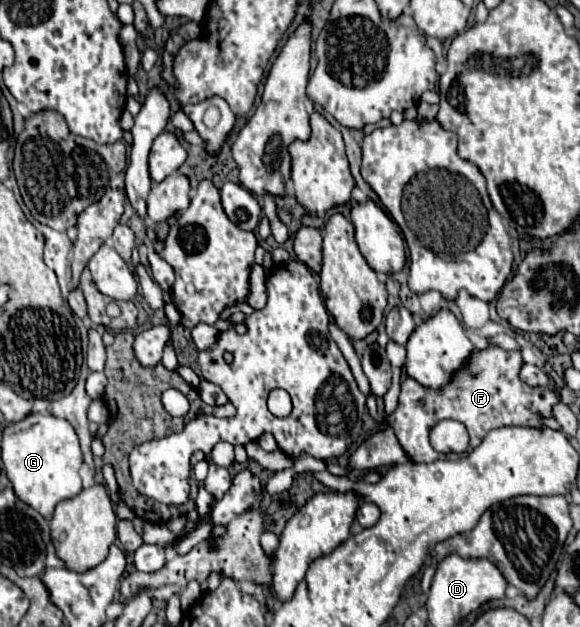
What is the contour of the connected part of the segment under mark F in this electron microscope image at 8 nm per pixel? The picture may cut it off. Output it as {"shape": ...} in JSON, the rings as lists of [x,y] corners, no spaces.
{"shape":[[[488,344],[484,350],[474,350],[474,352],[468,356],[468,360],[464,362],[464,366],[462,366],[460,370],[456,370],[454,376],[450,378],[450,382],[446,382],[440,390],[422,386],[422,384],[416,382],[414,378],[406,376],[406,378],[402,380],[402,392],[400,392],[398,408],[396,408],[394,414],[390,414],[388,424],[390,424],[390,428],[396,432],[396,438],[398,438],[398,442],[402,444],[404,452],[410,456],[410,460],[416,462],[416,464],[420,464],[420,462],[422,462],[422,464],[430,464],[430,462],[434,462],[434,460],[438,460],[438,458],[444,458],[444,460],[464,458],[464,454],[438,454],[438,452],[430,446],[430,442],[428,442],[428,432],[430,432],[430,428],[432,428],[438,420],[444,420],[444,418],[460,420],[460,422],[468,428],[470,448],[468,448],[466,452],[472,452],[492,428],[498,428],[498,426],[540,426],[538,414],[552,416],[552,408],[560,402],[560,396],[554,394],[550,388],[530,388],[530,386],[526,386],[524,382],[520,382],[518,372],[520,372],[520,368],[522,368],[524,364],[526,364],[526,362],[524,362],[520,350],[504,350],[504,348],[498,346],[498,344]]]}

